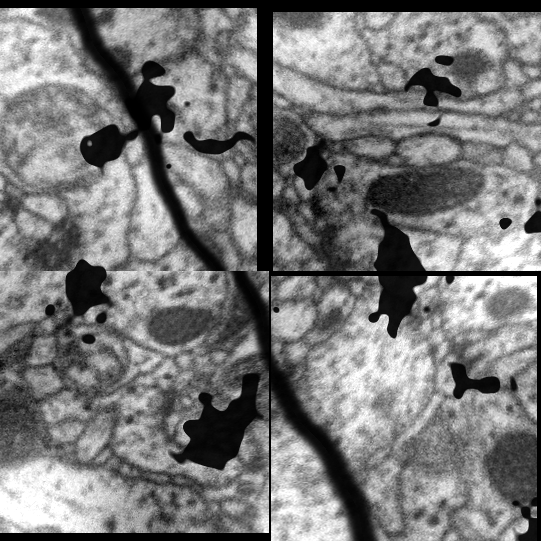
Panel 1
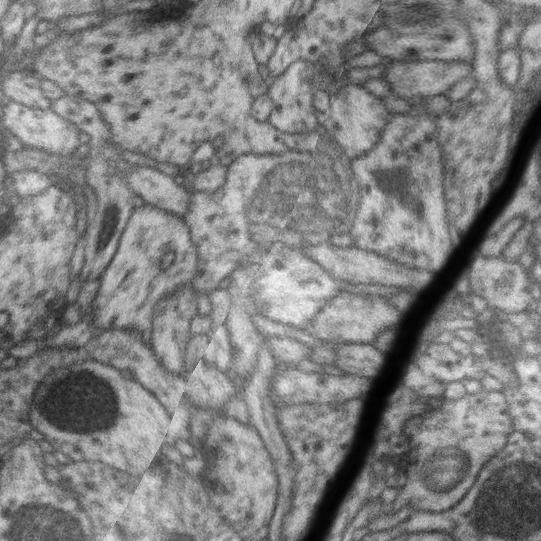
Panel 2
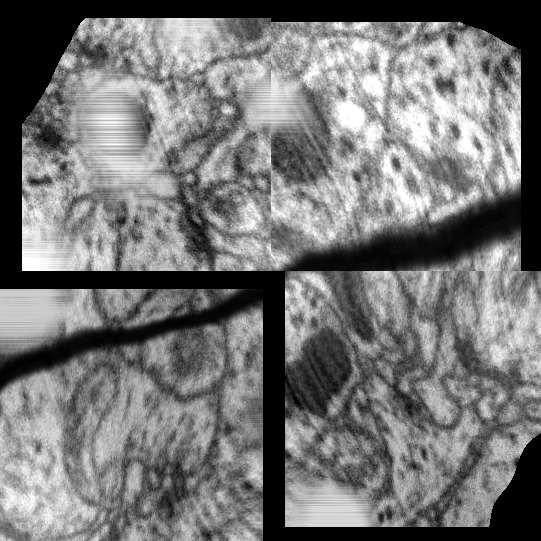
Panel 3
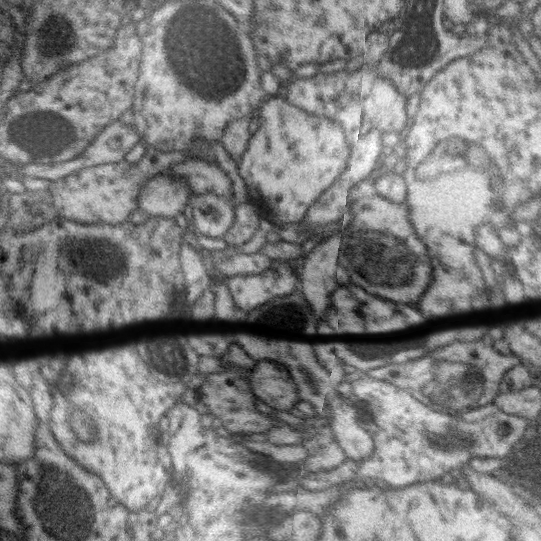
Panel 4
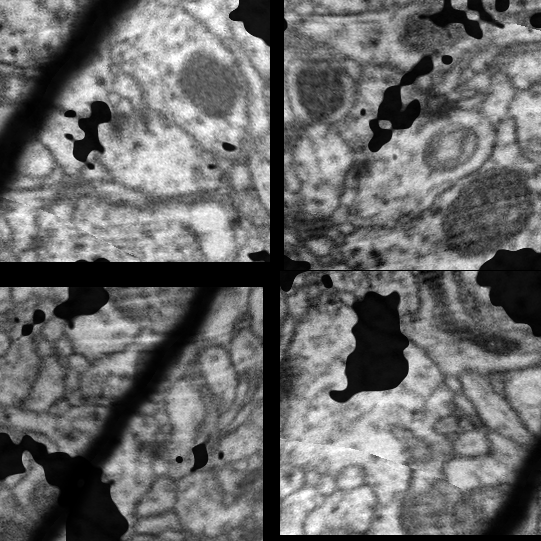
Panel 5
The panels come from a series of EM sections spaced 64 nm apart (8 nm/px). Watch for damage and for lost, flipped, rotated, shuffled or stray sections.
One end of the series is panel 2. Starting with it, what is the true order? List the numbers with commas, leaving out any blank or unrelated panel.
2, 5, 4, 3, 1

